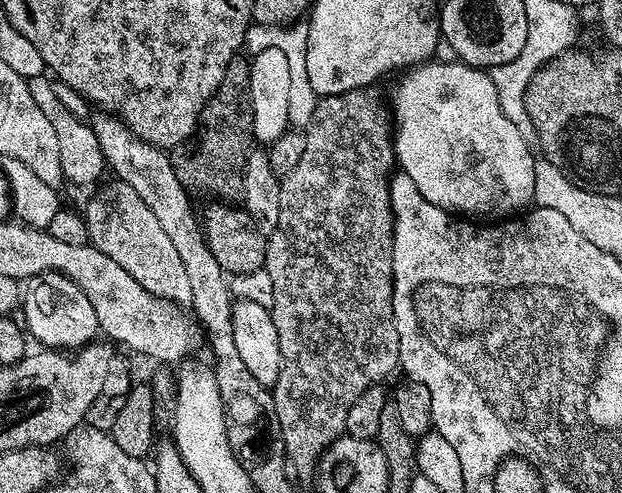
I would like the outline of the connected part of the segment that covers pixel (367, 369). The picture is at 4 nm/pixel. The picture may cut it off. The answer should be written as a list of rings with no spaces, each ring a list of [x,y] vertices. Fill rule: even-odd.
[[[368,87],[366,89],[354,89],[353,91],[345,91],[341,95],[333,95],[332,97],[320,97],[316,100],[315,110],[311,116],[311,124],[306,126],[305,129],[305,151],[301,157],[301,161],[297,164],[297,167],[293,168],[291,174],[287,177],[282,178],[279,190],[281,191],[281,215],[277,219],[277,227],[267,237],[267,264],[266,269],[269,271],[269,276],[273,282],[273,303],[269,306],[270,313],[272,315],[272,321],[275,327],[277,327],[277,338],[280,340],[280,359],[279,364],[280,374],[277,375],[277,381],[271,389],[271,398],[275,404],[275,410],[277,411],[277,423],[281,427],[281,439],[283,440],[283,452],[287,454],[287,459],[290,468],[300,473],[301,476],[307,477],[316,472],[319,458],[322,457],[324,451],[329,448],[335,440],[339,437],[344,436],[347,431],[347,416],[349,415],[349,407],[353,407],[353,403],[357,403],[357,398],[361,396],[369,387],[386,382],[386,377],[390,375],[394,369],[400,368],[399,363],[399,332],[395,326],[395,320],[393,319],[393,283],[391,282],[391,276],[393,275],[393,227],[395,221],[391,217],[391,191],[389,188],[389,174],[392,172],[393,166],[396,164],[395,159],[395,147],[393,144],[393,125],[389,120],[388,110],[385,108],[385,101],[379,98],[378,88]]]

